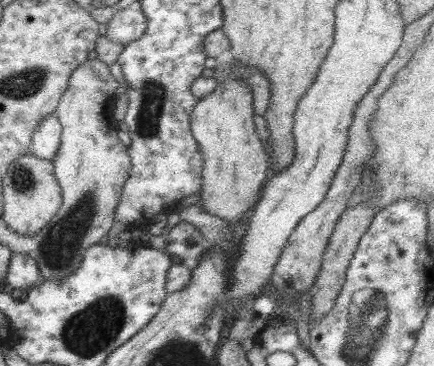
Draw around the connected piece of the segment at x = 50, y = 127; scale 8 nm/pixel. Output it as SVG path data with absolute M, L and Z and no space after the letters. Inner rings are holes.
M52 113L36 127L29 152L36 158L53 160L60 143L61 122L55 113Z

